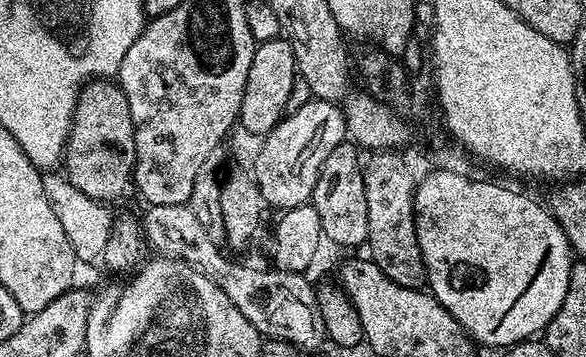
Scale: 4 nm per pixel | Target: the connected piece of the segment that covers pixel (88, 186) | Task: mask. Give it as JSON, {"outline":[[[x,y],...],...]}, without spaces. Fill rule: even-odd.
{"outline":[[[91,81],[78,93],[74,120],[64,152],[66,180],[84,197],[113,205],[132,191],[136,141],[128,97],[114,81]],[[66,167],[66,168],[65,168]]]}

